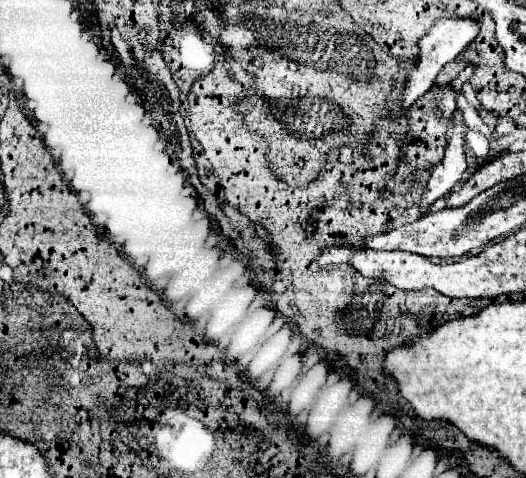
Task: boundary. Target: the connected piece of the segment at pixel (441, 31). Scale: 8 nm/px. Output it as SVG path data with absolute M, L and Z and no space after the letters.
M443 19L443 21L437 21L433 25L433 29L421 37L419 41L419 49L421 49L421 61L417 65L417 69L413 71L411 79L409 79L409 85L405 87L405 99L403 99L403 107L409 107L417 97L421 97L431 85L433 81L437 79L439 71L451 63L465 47L467 43L477 35L477 25L473 21L451 21L451 19Z

